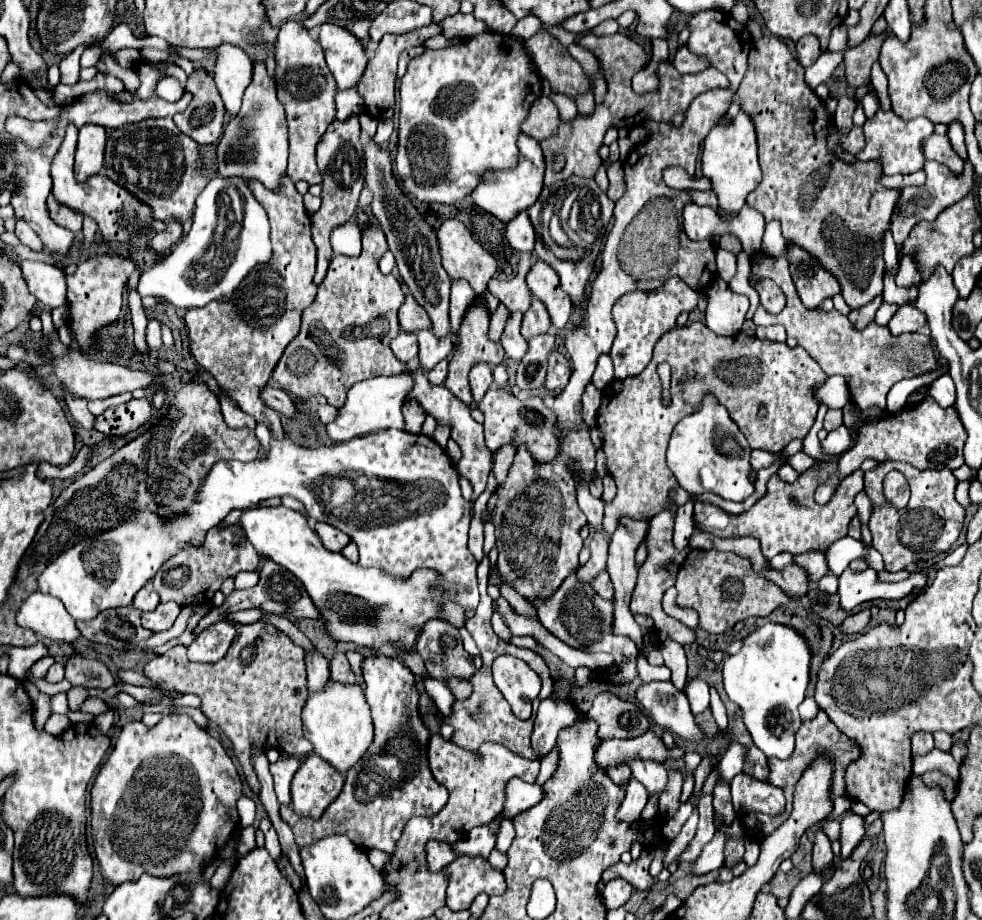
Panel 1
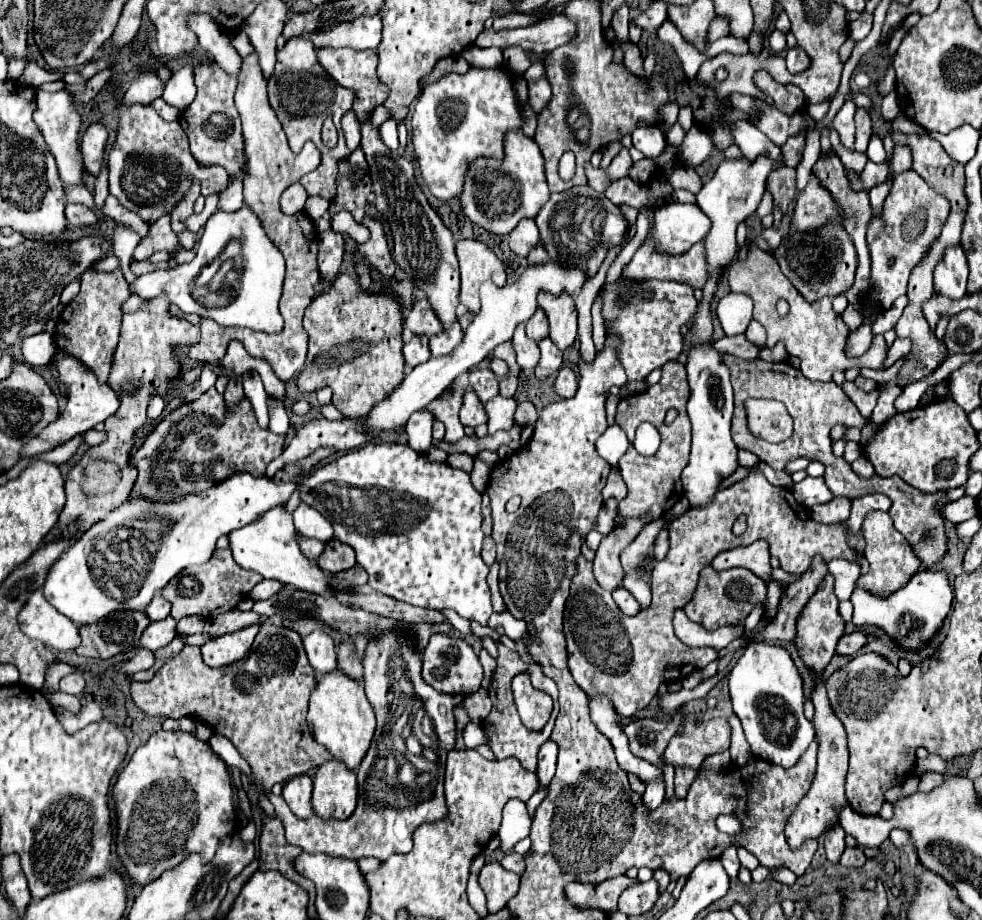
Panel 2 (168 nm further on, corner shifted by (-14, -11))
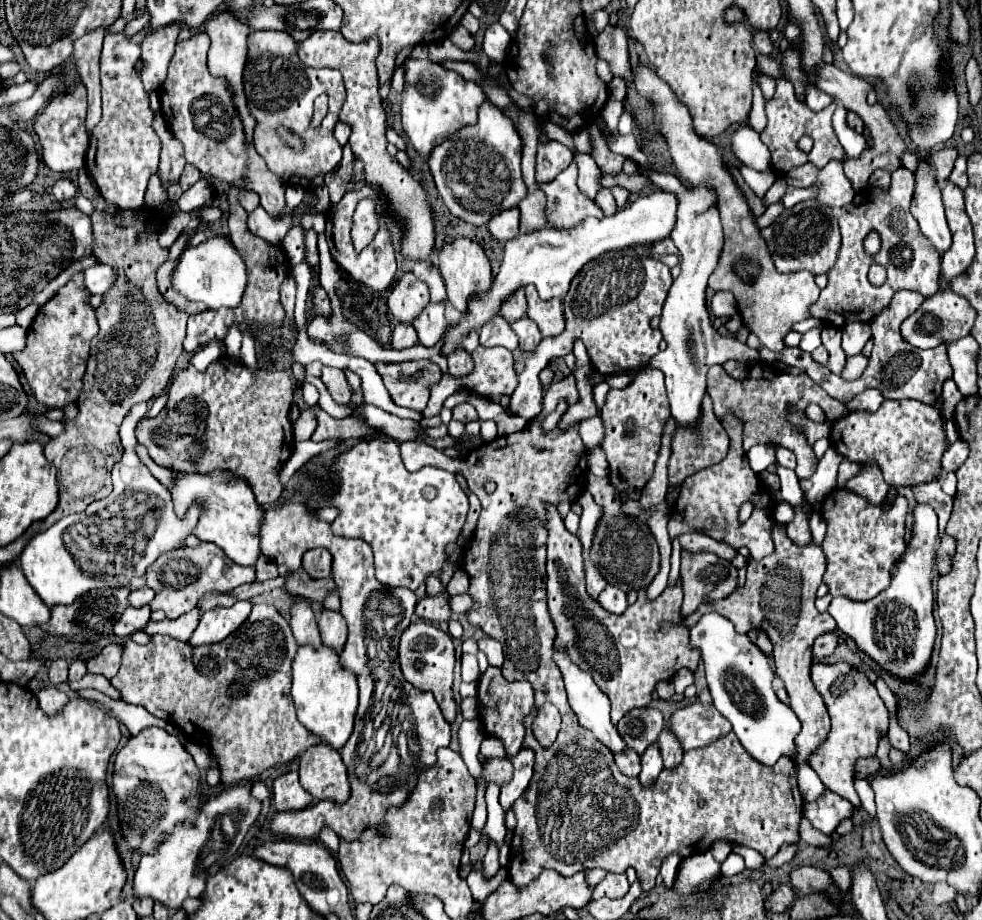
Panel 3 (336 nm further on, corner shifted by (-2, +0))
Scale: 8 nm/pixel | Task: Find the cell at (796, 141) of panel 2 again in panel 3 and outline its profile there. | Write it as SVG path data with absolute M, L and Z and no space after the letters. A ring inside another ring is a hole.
M776 79L776 91L772 95L772 99L766 101L766 115L768 115L768 127L766 131L760 133L760 139L762 143L766 143L766 147L770 149L770 155L772 155L772 171L780 177L784 177L792 167L800 167L800 165L806 165L806 163L812 163L816 165L818 169L822 169L828 161L846 161L846 155L844 155L844 149L840 147L834 131L832 131L832 113L836 109L836 103L828 105L826 109L822 111L811 111L806 103L801 103L792 89L792 83L786 81L786 79ZM807 135L814 139L814 147L812 151L806 155L802 153L796 145L798 145L799 139Z

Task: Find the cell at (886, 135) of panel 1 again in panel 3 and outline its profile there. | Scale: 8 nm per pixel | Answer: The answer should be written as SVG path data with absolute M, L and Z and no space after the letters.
M815 185L806 189L789 186L782 198L782 202L786 209L790 209L794 205L807 199L815 199L817 194L818 188Z

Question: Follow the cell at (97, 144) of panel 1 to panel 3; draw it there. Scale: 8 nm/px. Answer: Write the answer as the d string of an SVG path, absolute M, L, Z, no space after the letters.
M76 83L76 87L68 93L58 93L50 99L50 103L38 113L34 119L34 133L38 135L38 147L42 161L52 171L72 171L84 167L84 155L88 149L88 135L86 135L86 87Z

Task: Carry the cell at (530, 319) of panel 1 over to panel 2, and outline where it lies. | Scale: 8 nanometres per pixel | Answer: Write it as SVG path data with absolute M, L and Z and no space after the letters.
M538 308L534 312L534 316L526 322L526 334L534 342L540 342L540 340L544 340L548 336L548 318L546 318L542 308Z

